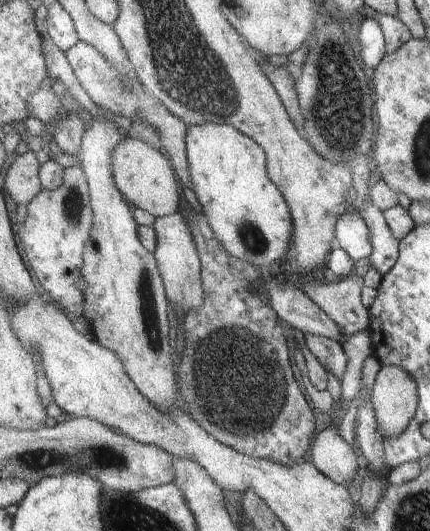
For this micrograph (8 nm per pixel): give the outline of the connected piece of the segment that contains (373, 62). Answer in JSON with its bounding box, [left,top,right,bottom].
[357,18,388,71]

